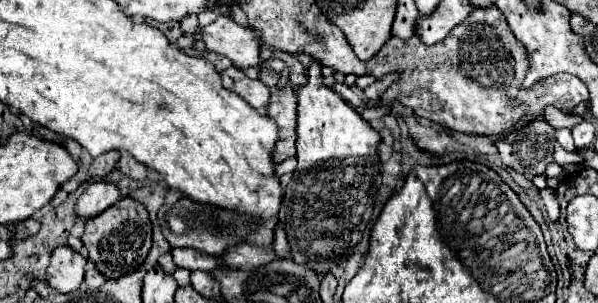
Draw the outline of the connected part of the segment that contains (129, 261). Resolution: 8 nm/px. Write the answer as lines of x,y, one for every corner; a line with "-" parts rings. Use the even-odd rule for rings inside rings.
122,197
118,203
102,211
102,215
96,215
94,219
86,221
86,231
82,235
82,241
90,253
88,257
96,263
102,275
106,275
108,279
118,279
122,275
128,275
144,263
152,247
152,223
148,211
140,201
132,197

